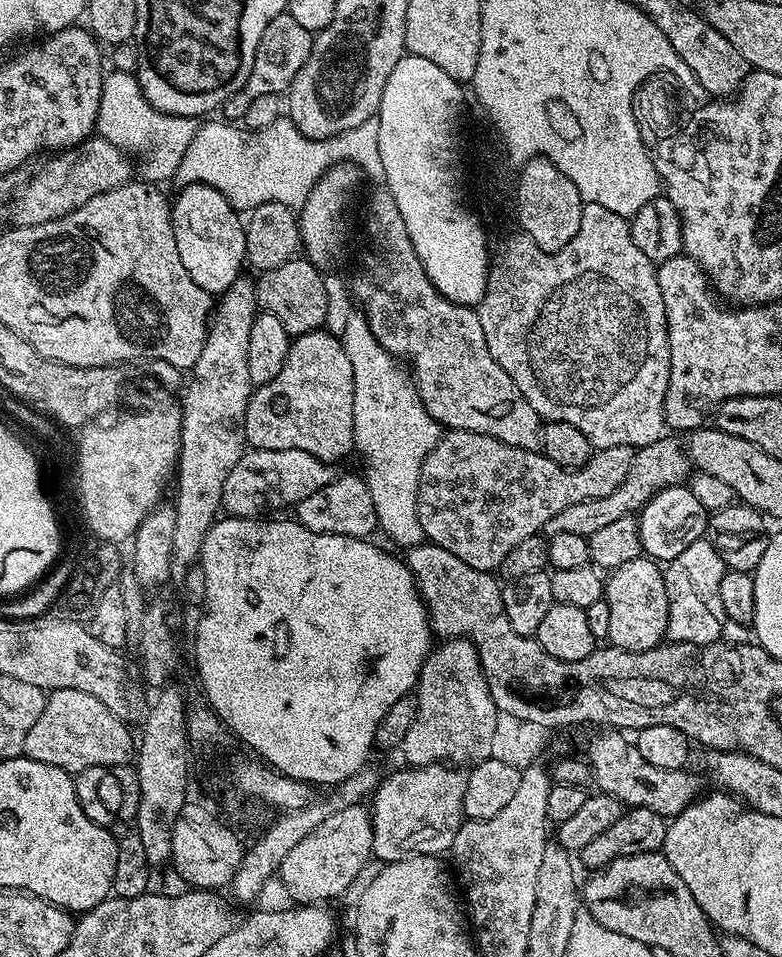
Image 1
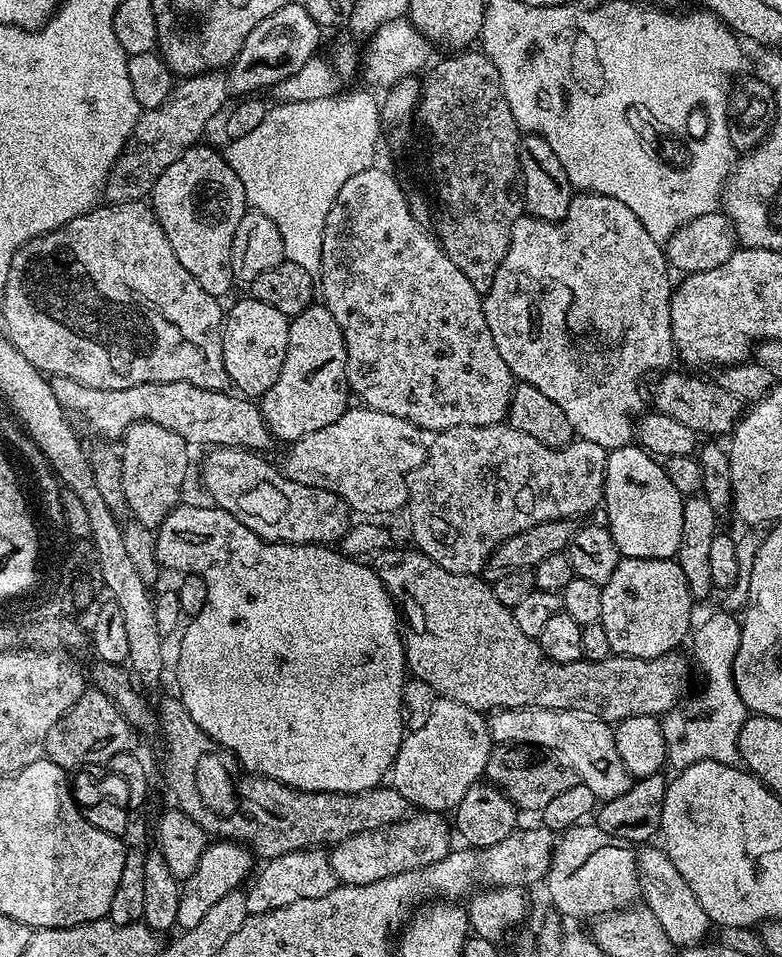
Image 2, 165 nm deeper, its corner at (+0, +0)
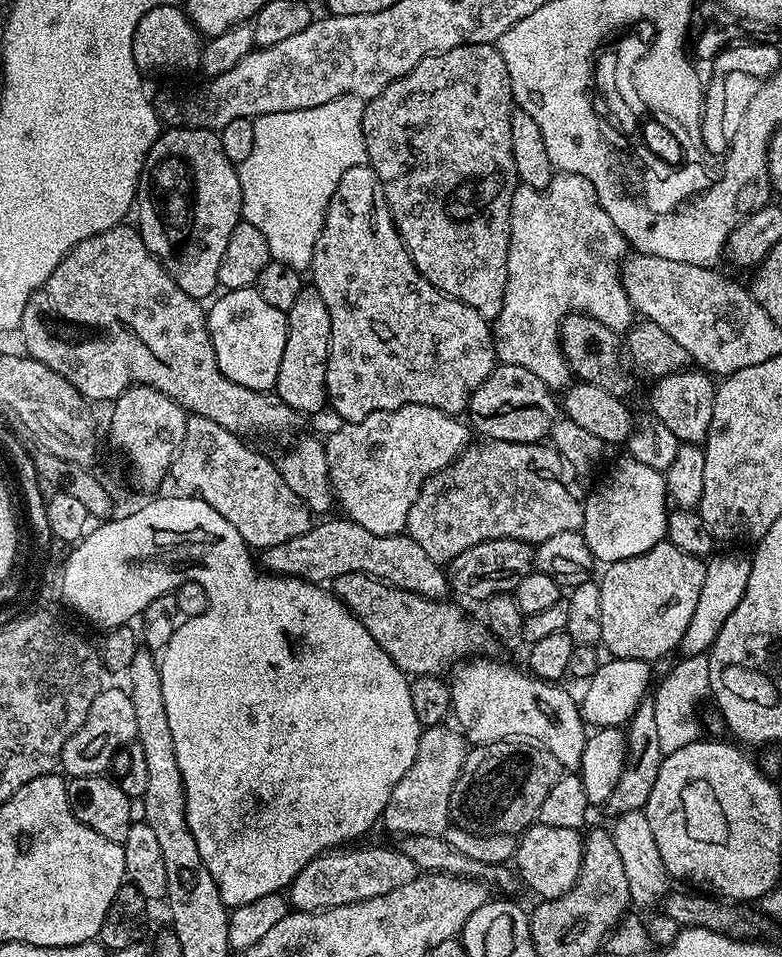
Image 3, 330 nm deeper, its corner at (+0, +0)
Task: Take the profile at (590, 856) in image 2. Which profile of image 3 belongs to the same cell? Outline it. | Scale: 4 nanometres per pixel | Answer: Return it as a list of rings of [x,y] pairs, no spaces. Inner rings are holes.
[[[531,824],[519,833],[514,868],[521,881],[537,892],[537,897],[553,900],[569,892],[578,878],[584,842],[575,828]]]

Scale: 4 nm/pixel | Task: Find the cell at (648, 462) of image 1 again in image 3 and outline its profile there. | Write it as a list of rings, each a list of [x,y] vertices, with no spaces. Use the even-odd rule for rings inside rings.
[[[498,538],[478,542],[478,546],[470,546],[470,550],[462,550],[458,558],[454,558],[446,566],[449,589],[453,593],[465,596],[468,600],[483,602],[494,594],[503,592],[515,593],[518,582],[533,572],[536,566],[536,554],[533,545],[514,538]]]

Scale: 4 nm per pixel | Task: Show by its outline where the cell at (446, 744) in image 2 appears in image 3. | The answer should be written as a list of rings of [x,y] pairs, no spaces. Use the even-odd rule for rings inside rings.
[[[448,726],[424,728],[420,733],[418,754],[414,754],[414,764],[406,770],[402,782],[394,786],[394,794],[390,794],[390,802],[382,817],[382,828],[384,824],[385,830],[393,832],[396,838],[441,835],[450,824],[450,794],[454,790],[454,782],[458,782],[468,750],[469,745],[459,731],[451,732]]]

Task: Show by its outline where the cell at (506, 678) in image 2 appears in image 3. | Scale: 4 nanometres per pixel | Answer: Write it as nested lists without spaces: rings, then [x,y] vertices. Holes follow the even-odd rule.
[[[364,572],[342,574],[331,581],[330,591],[370,630],[370,638],[406,674],[440,676],[457,662],[479,653],[476,651],[484,644],[485,629],[479,623],[472,624],[471,618],[458,605],[448,604],[447,599],[431,600],[385,580],[375,580]]]

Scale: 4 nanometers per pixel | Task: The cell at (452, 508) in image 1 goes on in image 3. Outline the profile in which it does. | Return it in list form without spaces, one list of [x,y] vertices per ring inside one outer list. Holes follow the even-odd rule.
[[[489,439],[480,443],[484,444],[473,443],[453,464],[435,472],[422,486],[414,506],[410,506],[407,535],[418,542],[436,564],[447,566],[462,550],[470,550],[470,546],[478,546],[478,542],[514,538],[535,546],[546,538],[554,538],[554,534],[583,529],[584,496],[576,481],[577,469],[567,464],[555,447],[544,442],[515,444]]]

